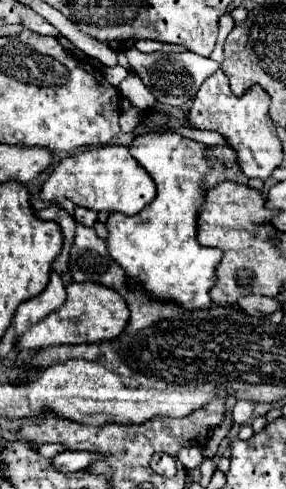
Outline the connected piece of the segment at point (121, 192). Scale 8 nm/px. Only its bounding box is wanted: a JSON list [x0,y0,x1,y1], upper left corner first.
[41,145,155,215]

